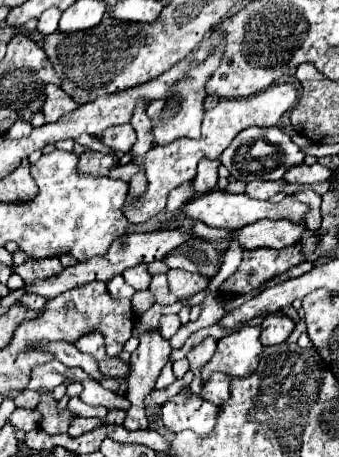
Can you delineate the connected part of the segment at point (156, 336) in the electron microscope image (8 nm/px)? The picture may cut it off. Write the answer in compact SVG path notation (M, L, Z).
M160 328L150 330L140 336L140 346L132 352L130 366L130 394L126 398L130 400L130 410L126 412L124 428L130 431L148 430L148 418L144 412L144 398L154 390L154 382L168 362L168 356L172 352L170 342L160 334Z

